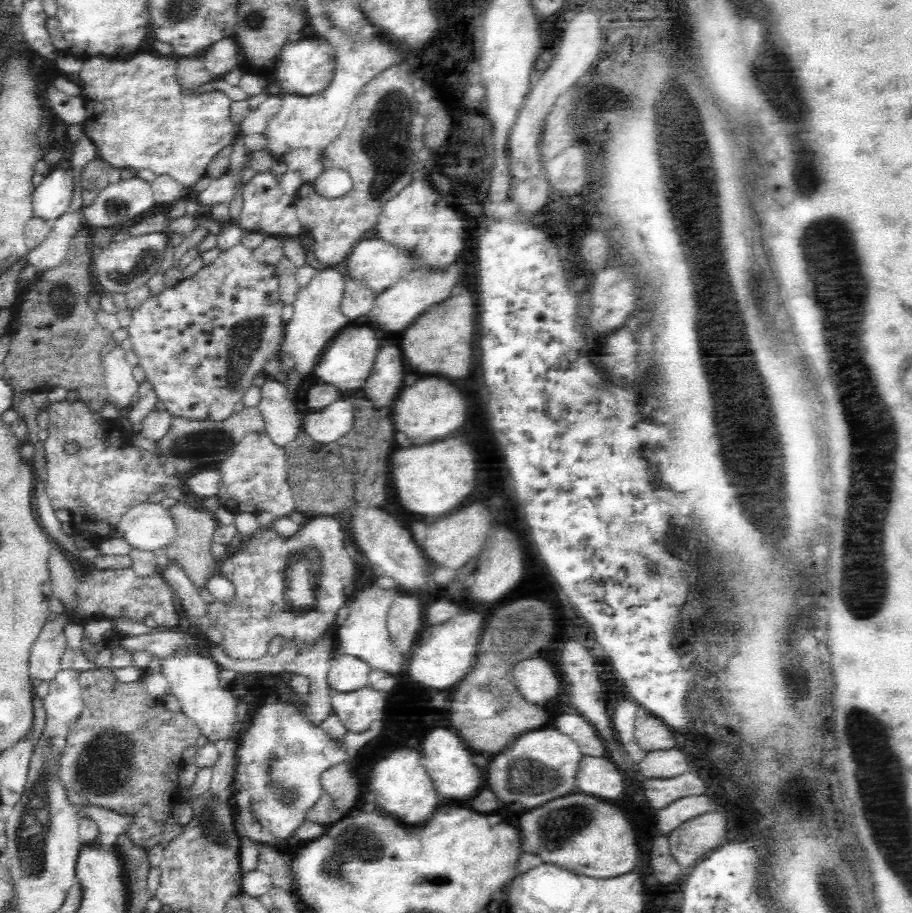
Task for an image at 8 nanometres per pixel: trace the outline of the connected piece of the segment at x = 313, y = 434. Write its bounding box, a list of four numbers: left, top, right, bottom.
[301,400,352,444]

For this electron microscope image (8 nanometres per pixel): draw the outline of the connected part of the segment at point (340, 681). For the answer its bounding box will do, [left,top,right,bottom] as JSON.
[326,654,371,693]

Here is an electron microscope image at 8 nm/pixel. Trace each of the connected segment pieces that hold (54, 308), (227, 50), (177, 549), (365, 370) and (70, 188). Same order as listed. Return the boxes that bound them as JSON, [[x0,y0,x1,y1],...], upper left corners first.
[[2,227,111,412],[202,38,241,79],[166,501,218,590],[313,328,382,392],[32,166,75,223]]

